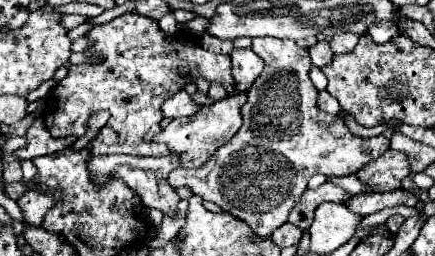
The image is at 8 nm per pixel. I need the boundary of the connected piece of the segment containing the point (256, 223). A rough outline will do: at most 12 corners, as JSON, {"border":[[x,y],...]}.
{"border":[[255,37],[265,61],[241,129],[189,187],[257,237],[315,173],[355,175],[389,139],[317,107],[309,51]]}

